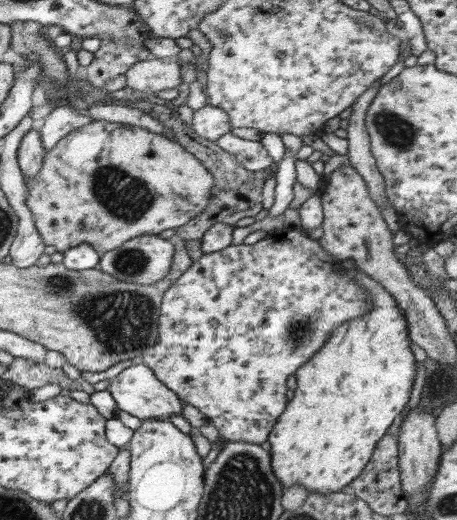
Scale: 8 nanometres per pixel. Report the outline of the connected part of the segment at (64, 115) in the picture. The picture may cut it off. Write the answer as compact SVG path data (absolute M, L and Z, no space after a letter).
M58 106L46 116L41 128L41 136L46 151L53 150L57 143L69 133L93 122L89 114L84 116L76 112L72 107Z

